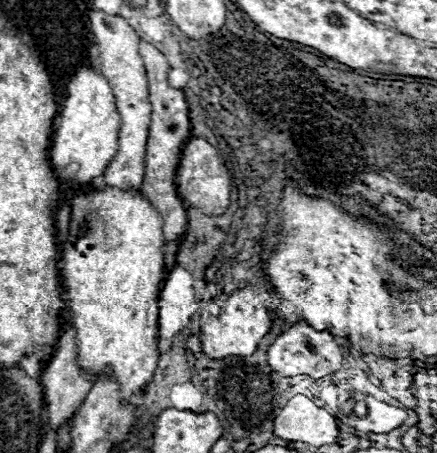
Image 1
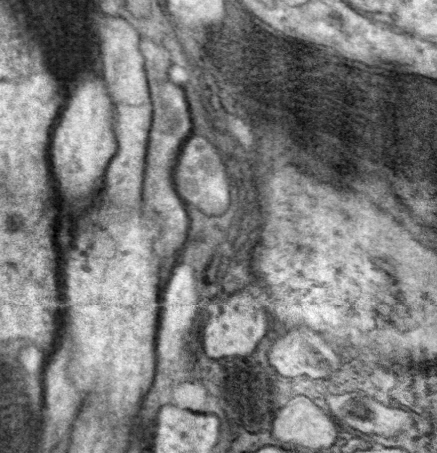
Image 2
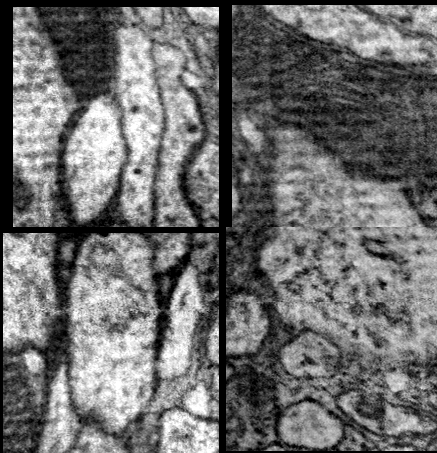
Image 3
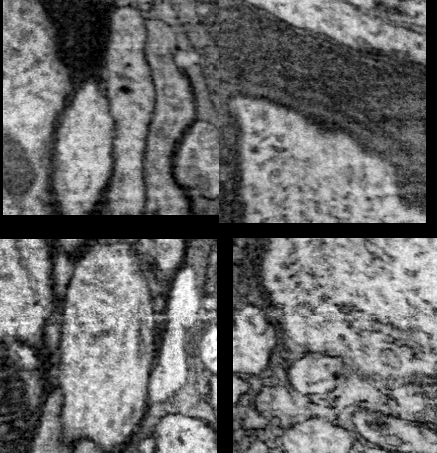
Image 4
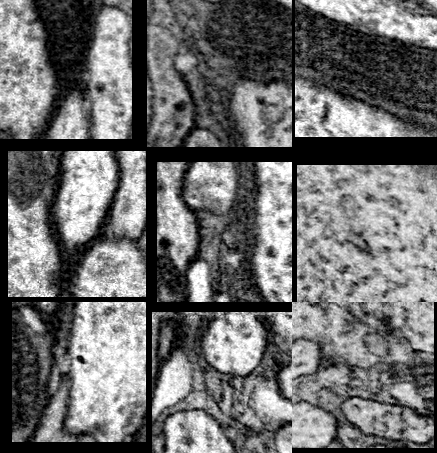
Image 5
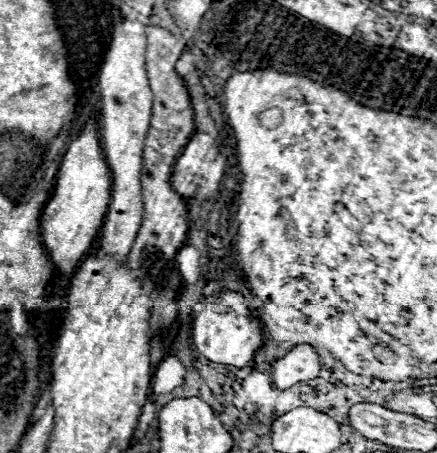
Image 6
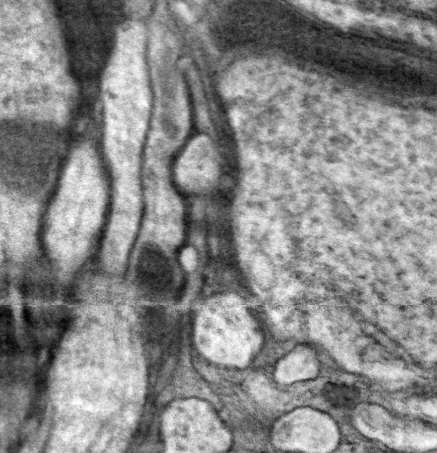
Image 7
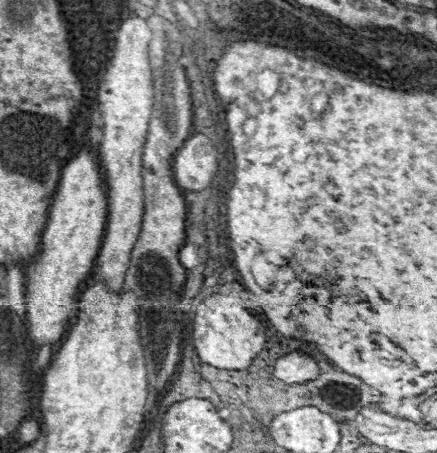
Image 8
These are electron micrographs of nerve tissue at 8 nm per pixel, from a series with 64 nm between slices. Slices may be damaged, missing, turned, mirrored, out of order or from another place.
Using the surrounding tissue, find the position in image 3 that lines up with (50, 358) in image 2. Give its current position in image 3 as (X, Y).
(52, 364)

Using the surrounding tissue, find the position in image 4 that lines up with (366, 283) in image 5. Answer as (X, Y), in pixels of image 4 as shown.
(375, 280)

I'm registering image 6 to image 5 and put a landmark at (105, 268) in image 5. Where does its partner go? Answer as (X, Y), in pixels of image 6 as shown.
(98, 274)

